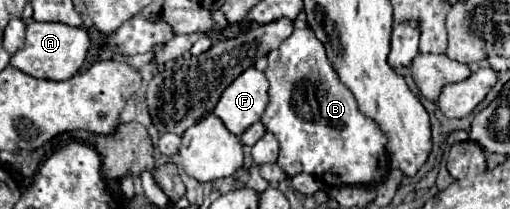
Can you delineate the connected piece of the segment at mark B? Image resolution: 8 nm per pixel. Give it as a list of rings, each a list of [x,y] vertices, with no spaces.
[[[295,29],[279,49],[273,49],[267,55],[267,81],[269,81],[269,105],[261,121],[267,125],[279,141],[279,159],[277,163],[283,171],[293,177],[297,173],[311,173],[319,177],[327,187],[339,185],[379,185],[389,171],[387,159],[387,135],[377,121],[363,115],[357,107],[355,95],[341,83],[333,63],[329,61],[323,43],[315,37],[313,29]]]

